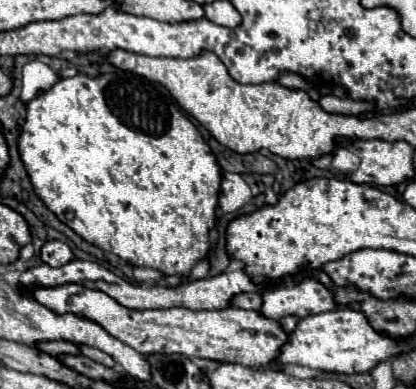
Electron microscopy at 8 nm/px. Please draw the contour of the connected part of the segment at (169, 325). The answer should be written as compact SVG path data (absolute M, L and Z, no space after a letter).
M63 284L55 288L37 286L27 292L19 286L19 292L29 294L39 304L47 306L55 314L77 314L99 326L111 336L135 348L139 354L185 354L189 358L207 358L217 362L237 362L243 366L271 366L277 362L287 332L279 326L279 320L263 316L257 310L241 310L227 306L223 310L189 310L183 306L159 308L159 310L131 310L115 302L101 290L91 290L79 284Z

